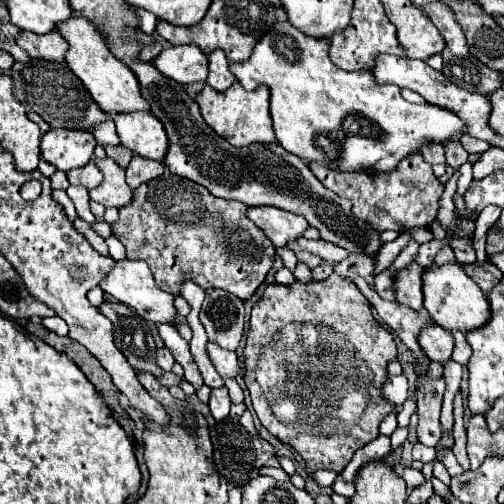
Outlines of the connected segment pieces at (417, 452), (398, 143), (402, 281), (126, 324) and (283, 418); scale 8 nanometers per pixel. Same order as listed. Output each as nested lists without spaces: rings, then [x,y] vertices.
[[[416,443],[414,445],[414,451],[412,451],[414,459],[416,461],[422,461],[422,463],[432,463],[434,457],[436,457],[436,449],[434,447],[426,447],[422,443]]]
[[[274,23],[272,29],[254,45],[248,61],[230,63],[232,75],[244,89],[256,89],[262,83],[270,87],[270,117],[274,123],[276,141],[288,153],[298,155],[308,163],[326,163],[338,171],[392,171],[400,159],[418,151],[422,145],[444,143],[446,137],[462,133],[462,121],[454,117],[452,111],[430,107],[430,103],[412,105],[400,95],[398,87],[376,83],[368,69],[338,69],[328,57],[328,47],[328,39],[314,39],[300,29],[294,29],[292,23]]]
[[[410,263],[410,267],[398,271],[394,275],[394,295],[396,301],[420,311],[422,305],[422,267],[418,263]]]
[[[104,301],[98,307],[98,311],[112,321],[112,325],[114,325],[114,345],[122,351],[122,355],[128,359],[128,363],[134,369],[154,373],[154,377],[164,387],[180,385],[182,377],[178,377],[174,373],[158,371],[158,367],[154,367],[156,345],[154,345],[152,331],[142,317],[138,317],[124,303],[112,303],[112,301]]]
[[[332,273],[328,279],[324,281],[314,281],[306,287],[302,287],[302,283],[292,283],[292,285],[268,285],[264,289],[264,295],[254,303],[252,307],[252,315],[250,315],[250,325],[248,325],[248,333],[246,333],[246,345],[244,345],[244,381],[246,387],[250,391],[250,399],[254,405],[254,411],[260,419],[260,423],[282,443],[290,445],[306,463],[306,467],[310,467],[312,471],[316,469],[328,469],[328,471],[336,471],[340,473],[342,467],[352,459],[354,451],[358,451],[358,447],[364,447],[366,443],[370,443],[372,439],[376,439],[378,433],[378,425],[384,421],[384,417],[394,409],[390,403],[386,403],[380,397],[380,387],[386,379],[386,363],[390,359],[396,359],[396,343],[390,331],[386,331],[372,315],[372,307],[368,303],[368,299],[358,291],[358,287],[354,287],[354,283],[350,283],[348,279]]]

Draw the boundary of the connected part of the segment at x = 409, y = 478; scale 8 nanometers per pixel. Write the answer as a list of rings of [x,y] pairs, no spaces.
[[[406,467],[406,469],[402,471],[402,477],[404,477],[404,481],[406,481],[406,487],[408,487],[408,491],[412,491],[412,489],[416,489],[418,485],[422,485],[422,483],[424,483],[422,471],[418,471],[418,469],[412,469],[412,467]]]

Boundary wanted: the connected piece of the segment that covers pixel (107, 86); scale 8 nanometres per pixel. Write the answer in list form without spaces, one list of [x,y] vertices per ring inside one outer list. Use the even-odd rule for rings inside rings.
[[[72,15],[72,19],[56,23],[56,29],[68,41],[68,51],[64,57],[66,65],[84,83],[84,87],[88,89],[92,99],[102,107],[102,111],[106,111],[108,115],[130,113],[130,111],[150,111],[150,107],[146,107],[146,101],[140,95],[140,87],[134,73],[122,61],[114,59],[110,51],[106,51],[106,43],[100,31],[94,27],[94,23],[90,23],[84,17]]]

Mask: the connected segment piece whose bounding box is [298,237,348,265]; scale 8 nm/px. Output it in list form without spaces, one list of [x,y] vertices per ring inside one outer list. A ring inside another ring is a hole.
[[[300,237],[300,239],[298,239],[298,245],[300,245],[302,249],[306,249],[306,251],[310,251],[310,253],[322,257],[322,261],[332,263],[332,265],[336,265],[336,263],[340,263],[342,259],[348,257],[348,253],[342,251],[340,247],[334,247],[334,243],[326,243],[326,241],[320,241],[320,239],[318,239],[318,241],[310,241],[310,239]]]

